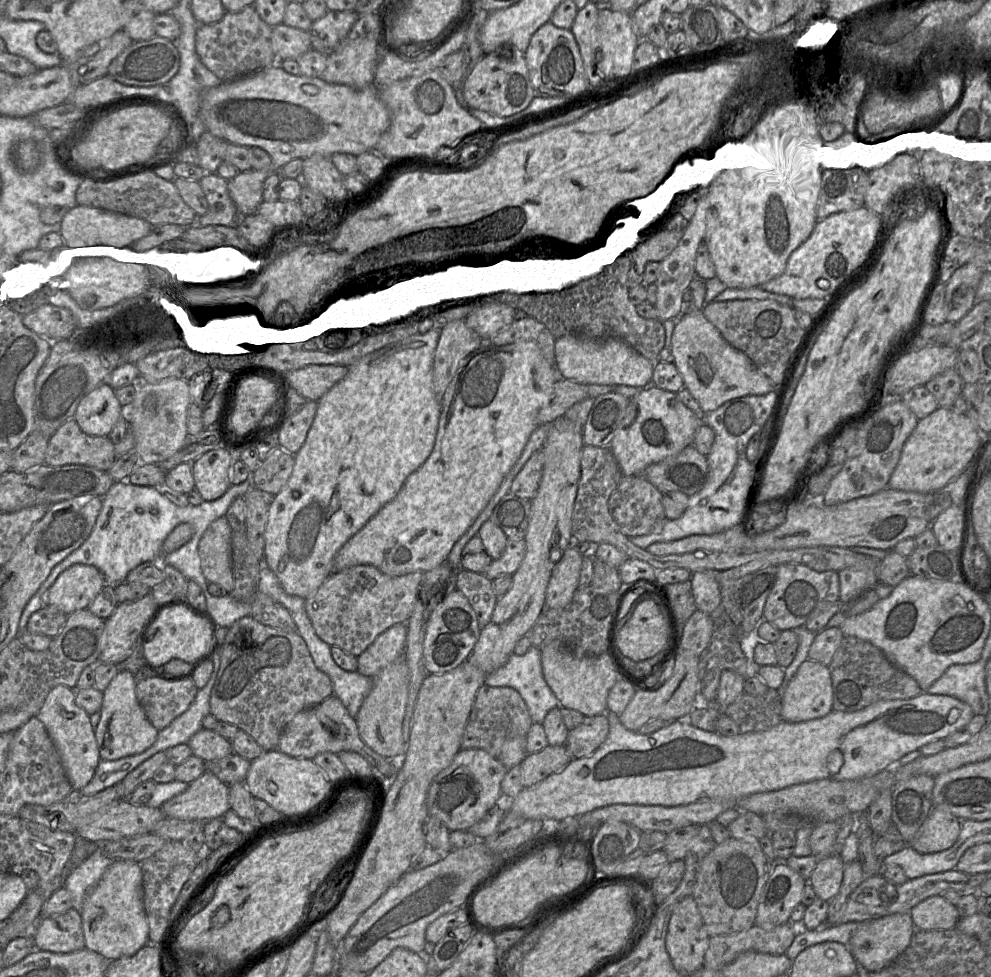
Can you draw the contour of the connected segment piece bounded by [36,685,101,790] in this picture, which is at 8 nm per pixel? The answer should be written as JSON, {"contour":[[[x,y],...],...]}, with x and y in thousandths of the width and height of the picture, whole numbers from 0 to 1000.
{"contour":[[[65,701],[51,705],[36,734],[51,755],[73,807],[82,809],[95,795],[102,776],[91,732],[76,719],[76,706]]]}

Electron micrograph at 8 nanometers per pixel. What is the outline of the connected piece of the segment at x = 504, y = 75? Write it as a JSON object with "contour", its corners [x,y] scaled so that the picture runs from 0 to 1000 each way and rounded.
{"contour":[[[510,50],[488,55],[466,83],[466,96],[474,110],[504,120],[513,120],[529,113],[540,99],[529,56],[524,51]]]}

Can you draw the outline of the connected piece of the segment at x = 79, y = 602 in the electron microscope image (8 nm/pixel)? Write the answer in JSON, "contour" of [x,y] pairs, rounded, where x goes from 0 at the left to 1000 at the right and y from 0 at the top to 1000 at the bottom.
{"contour":[[[75,577],[63,585],[48,603],[45,618],[59,622],[69,631],[77,625],[88,623],[106,599],[104,589],[97,580]]]}

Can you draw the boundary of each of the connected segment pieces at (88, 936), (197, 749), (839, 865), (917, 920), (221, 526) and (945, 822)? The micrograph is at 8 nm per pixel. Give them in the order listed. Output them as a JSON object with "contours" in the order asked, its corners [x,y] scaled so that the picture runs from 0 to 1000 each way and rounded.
{"contours":[[[[115,880],[86,919],[82,940],[86,970],[110,984],[133,979],[145,969],[150,961],[150,948],[143,921],[141,883]]],[[[206,745],[196,751],[189,762],[195,773],[207,780],[223,777],[236,771],[233,758],[216,747]]],[[[845,874],[825,879],[815,902],[824,919],[837,922],[846,915],[850,905],[852,886],[851,880]]],[[[950,916],[939,917],[918,931],[924,952],[958,952],[965,949],[969,937],[962,925]]],[[[227,528],[216,532],[200,557],[204,585],[210,596],[223,600],[229,607],[236,602],[233,569],[234,541]]],[[[942,826],[917,866],[931,874],[953,871],[964,864],[970,845],[971,839],[957,828]]]]}

